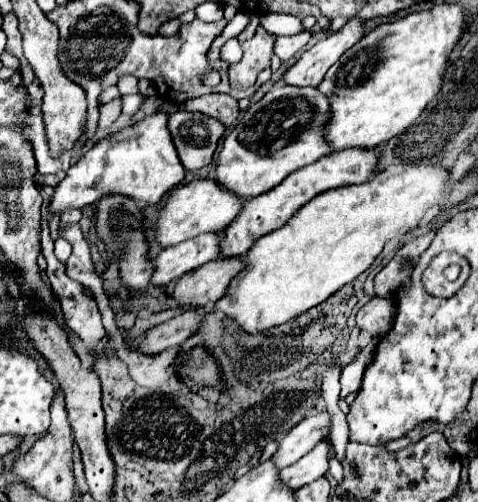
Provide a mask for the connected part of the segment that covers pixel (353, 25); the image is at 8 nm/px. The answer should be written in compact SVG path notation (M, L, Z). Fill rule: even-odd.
M350 19L340 31L306 49L302 57L284 73L284 83L298 87L316 87L330 69L330 65L334 65L344 51L348 51L356 41L360 41L362 35L362 21Z

